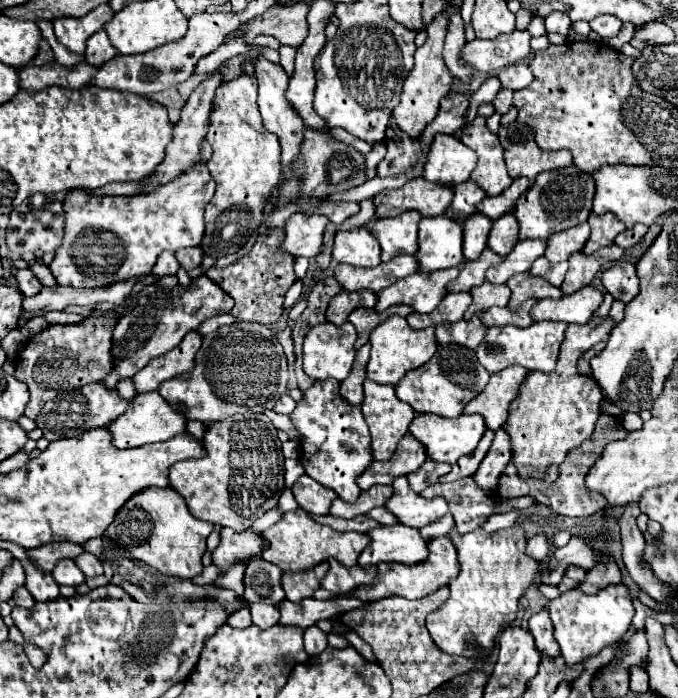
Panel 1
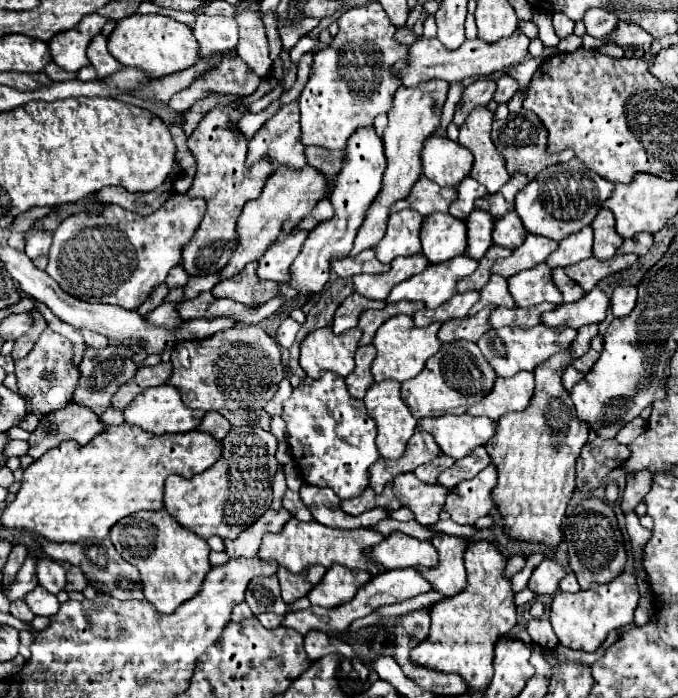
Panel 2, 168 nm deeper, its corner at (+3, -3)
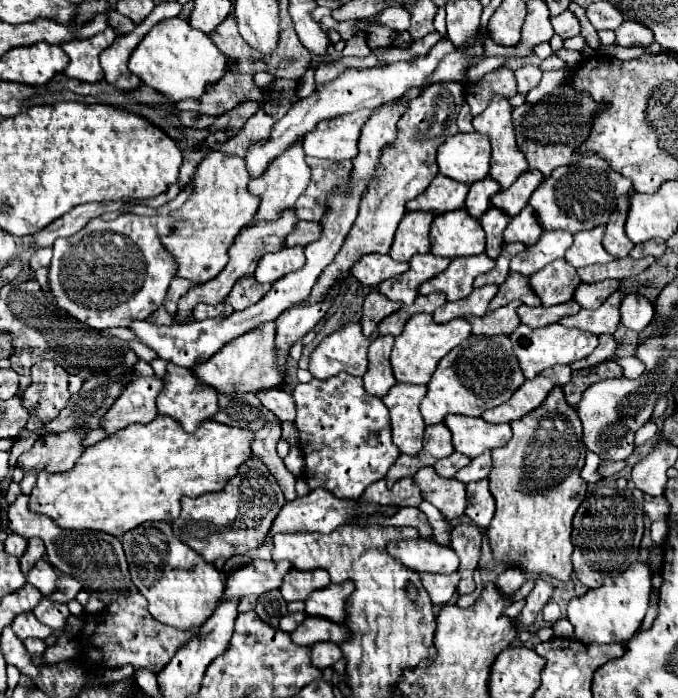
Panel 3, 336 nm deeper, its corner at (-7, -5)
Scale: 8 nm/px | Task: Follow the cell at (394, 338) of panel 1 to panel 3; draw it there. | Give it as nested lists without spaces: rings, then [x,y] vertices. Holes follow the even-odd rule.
[[[415,314],[403,328],[403,332],[395,338],[395,346],[391,352],[391,366],[397,382],[409,382],[409,384],[427,384],[439,364],[439,360],[453,350],[457,344],[461,344],[471,334],[471,324],[465,318],[451,320],[447,324],[433,322],[433,314]]]

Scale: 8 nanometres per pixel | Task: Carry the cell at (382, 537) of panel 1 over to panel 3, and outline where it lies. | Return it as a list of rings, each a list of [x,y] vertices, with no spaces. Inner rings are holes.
[[[399,540],[389,542],[389,554],[399,558],[407,568],[415,572],[451,574],[459,568],[459,556],[455,550],[437,544],[435,540]]]

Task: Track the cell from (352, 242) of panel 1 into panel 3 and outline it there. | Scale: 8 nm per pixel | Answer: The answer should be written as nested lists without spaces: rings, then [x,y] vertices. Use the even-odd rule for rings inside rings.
[[[367,254],[353,268],[351,274],[363,284],[377,288],[383,280],[403,274],[409,268],[407,262],[395,262],[389,254]]]

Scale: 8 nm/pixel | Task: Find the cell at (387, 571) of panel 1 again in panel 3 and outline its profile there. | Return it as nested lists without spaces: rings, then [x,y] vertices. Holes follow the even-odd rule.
[[[459,524],[451,532],[451,548],[461,558],[461,566],[459,566],[461,582],[457,588],[459,594],[469,594],[475,590],[473,570],[479,564],[481,540],[483,540],[483,532],[475,524]]]

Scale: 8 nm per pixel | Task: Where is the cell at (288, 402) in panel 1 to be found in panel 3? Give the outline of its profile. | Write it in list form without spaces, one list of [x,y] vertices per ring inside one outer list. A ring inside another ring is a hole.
[[[271,388],[271,390],[263,390],[257,398],[281,422],[293,422],[295,420],[295,400],[293,400],[293,396],[289,392],[279,390],[279,388]]]

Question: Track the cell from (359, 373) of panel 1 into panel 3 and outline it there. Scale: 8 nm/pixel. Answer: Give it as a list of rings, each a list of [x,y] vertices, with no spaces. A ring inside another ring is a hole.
[[[379,336],[369,346],[369,370],[363,376],[363,382],[365,390],[371,396],[383,398],[391,390],[391,386],[397,384],[389,362],[391,348],[393,348],[393,336]]]

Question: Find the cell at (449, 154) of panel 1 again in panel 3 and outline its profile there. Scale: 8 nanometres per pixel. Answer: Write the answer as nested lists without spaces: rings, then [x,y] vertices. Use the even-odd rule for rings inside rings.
[[[455,134],[437,152],[439,172],[463,184],[473,184],[489,174],[491,144],[485,134]]]

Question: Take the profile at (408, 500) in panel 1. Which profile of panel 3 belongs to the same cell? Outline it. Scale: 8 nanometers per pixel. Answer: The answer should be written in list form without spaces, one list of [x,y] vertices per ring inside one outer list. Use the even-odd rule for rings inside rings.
[[[427,466],[415,474],[415,484],[421,488],[423,500],[431,502],[447,520],[463,516],[467,508],[467,490],[465,484],[457,478],[443,478],[435,474],[433,466]]]

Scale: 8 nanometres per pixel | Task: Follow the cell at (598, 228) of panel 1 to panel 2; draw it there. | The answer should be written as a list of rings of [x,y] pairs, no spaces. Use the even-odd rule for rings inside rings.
[[[601,208],[601,212],[597,212],[591,228],[595,232],[593,256],[601,258],[601,260],[615,256],[615,250],[623,242],[623,238],[617,236],[617,232],[615,232],[615,218],[613,218],[611,210]]]

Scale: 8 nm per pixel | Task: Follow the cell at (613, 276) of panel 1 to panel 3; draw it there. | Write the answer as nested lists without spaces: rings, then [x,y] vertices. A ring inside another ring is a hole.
[[[627,294],[621,302],[621,324],[633,332],[645,330],[653,322],[653,304],[641,294]]]

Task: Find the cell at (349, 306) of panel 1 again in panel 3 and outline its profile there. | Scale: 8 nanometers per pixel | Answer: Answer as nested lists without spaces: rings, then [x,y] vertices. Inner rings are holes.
[[[371,290],[369,296],[365,298],[363,304],[363,318],[361,318],[361,326],[363,326],[363,334],[371,336],[371,332],[377,328],[377,324],[387,318],[389,314],[393,314],[395,310],[399,310],[403,304],[387,300],[379,290]]]

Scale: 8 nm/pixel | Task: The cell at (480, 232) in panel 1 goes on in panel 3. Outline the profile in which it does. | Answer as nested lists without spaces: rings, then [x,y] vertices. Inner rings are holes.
[[[491,206],[487,210],[487,214],[483,214],[483,218],[479,220],[485,234],[487,234],[487,248],[485,248],[485,254],[489,258],[499,258],[501,254],[501,246],[503,246],[503,230],[509,222],[509,216],[503,214],[503,210]]]

